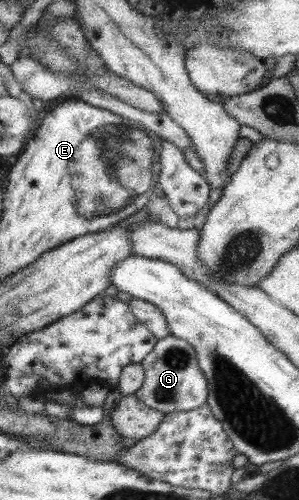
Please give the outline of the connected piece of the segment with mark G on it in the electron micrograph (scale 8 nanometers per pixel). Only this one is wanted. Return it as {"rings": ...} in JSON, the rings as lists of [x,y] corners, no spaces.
{"rings":[[[169,334],[157,340],[150,353],[139,363],[143,367],[142,385],[133,393],[140,403],[163,414],[172,411],[190,411],[200,407],[207,398],[207,385],[197,366],[194,349],[183,339],[176,339]]]}

